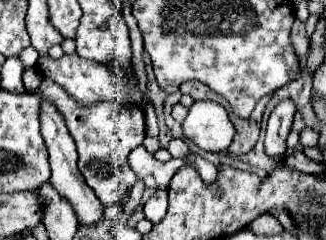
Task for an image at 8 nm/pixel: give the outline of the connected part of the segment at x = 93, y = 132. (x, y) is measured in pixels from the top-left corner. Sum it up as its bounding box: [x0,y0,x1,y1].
[41,77,145,207]

